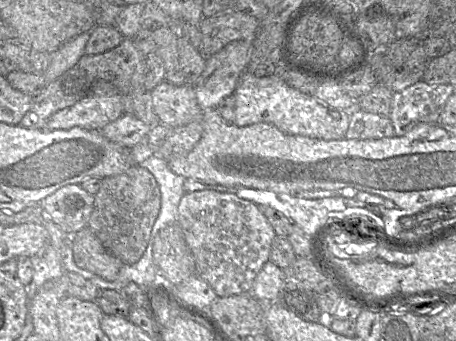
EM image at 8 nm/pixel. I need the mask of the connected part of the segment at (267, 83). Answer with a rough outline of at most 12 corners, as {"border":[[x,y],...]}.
{"border":[[246,70],[233,124],[345,138],[350,112]]}

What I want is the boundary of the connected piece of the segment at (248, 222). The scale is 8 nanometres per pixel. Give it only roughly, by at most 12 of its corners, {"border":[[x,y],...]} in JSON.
{"border":[[189,192],[177,222],[196,276],[251,293],[276,237],[258,205]]}

